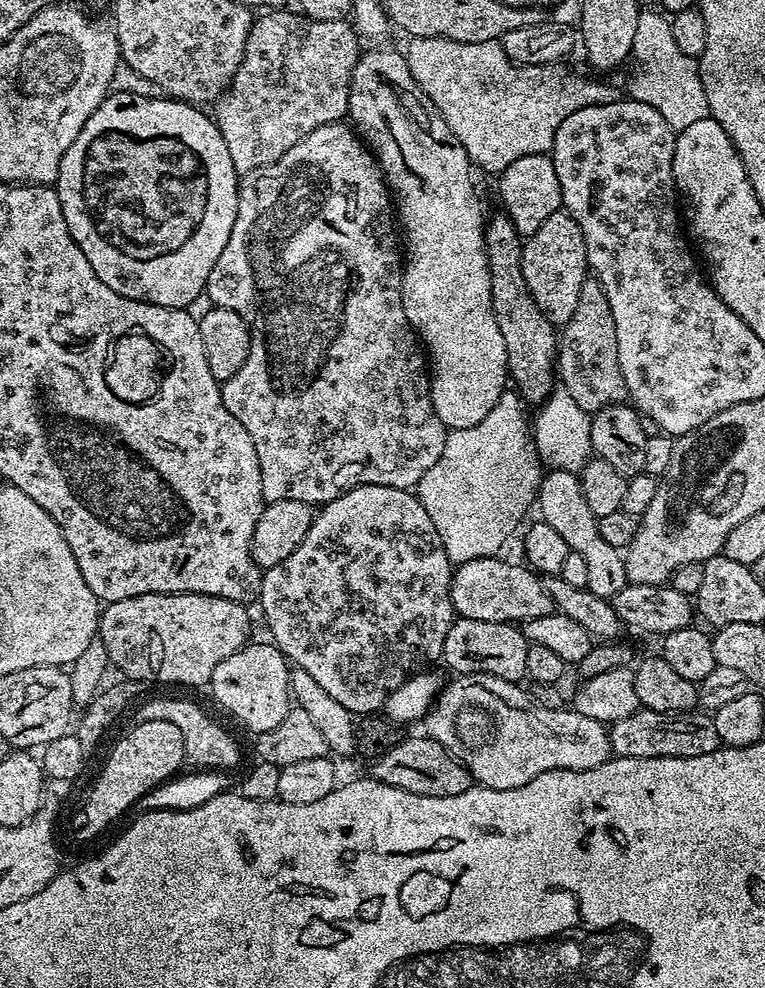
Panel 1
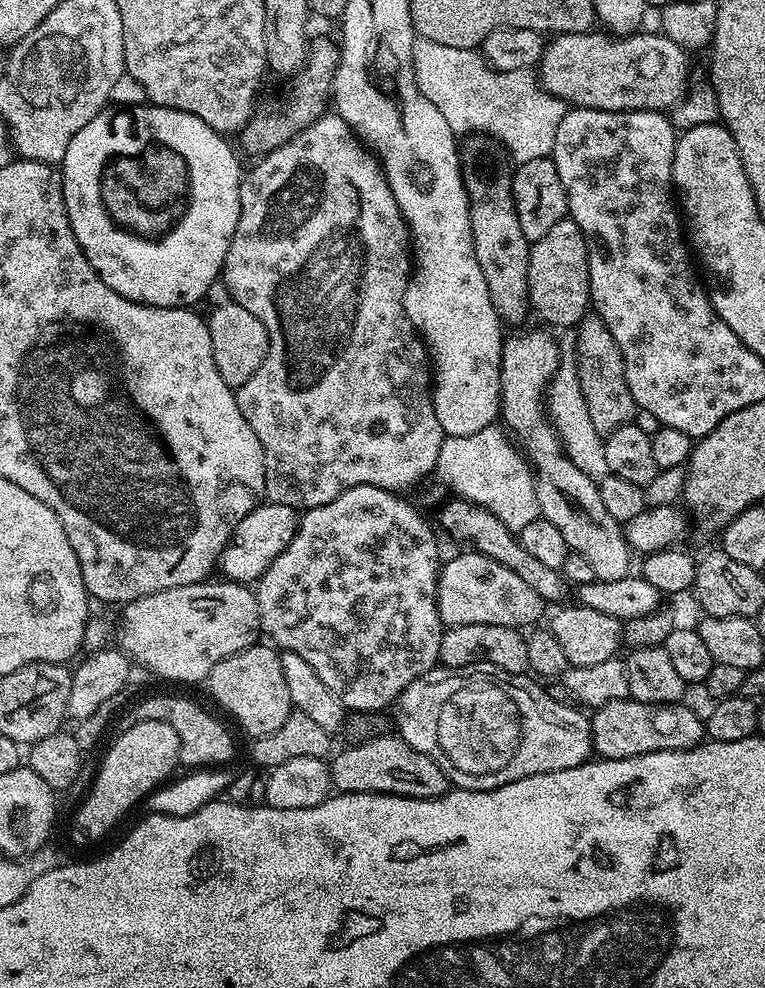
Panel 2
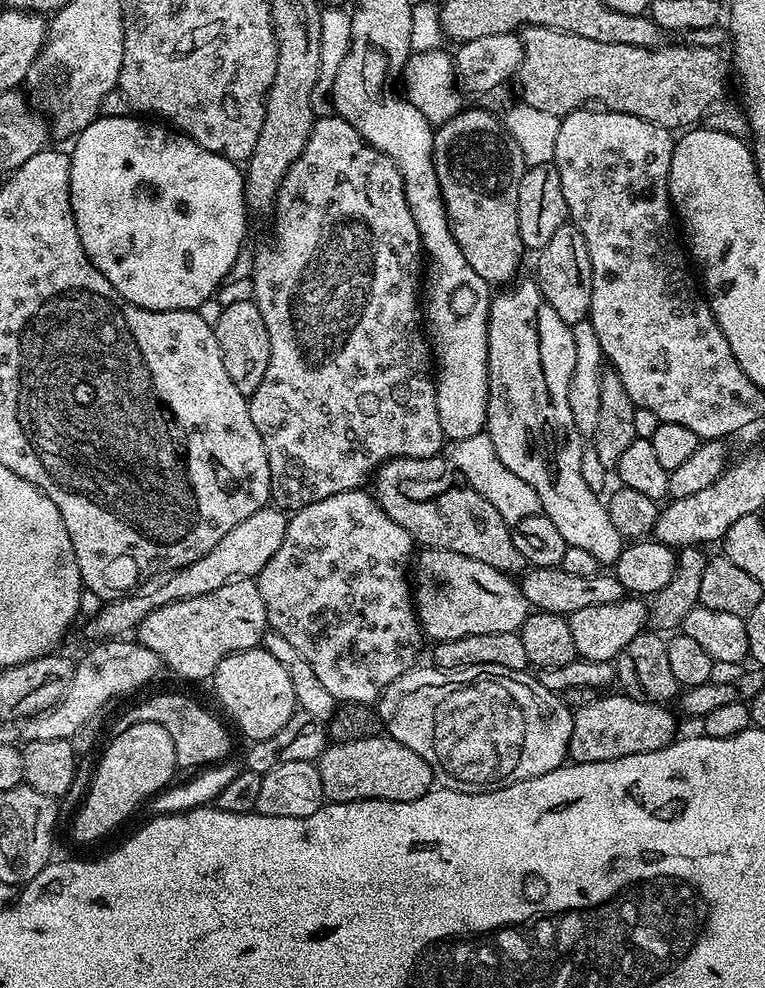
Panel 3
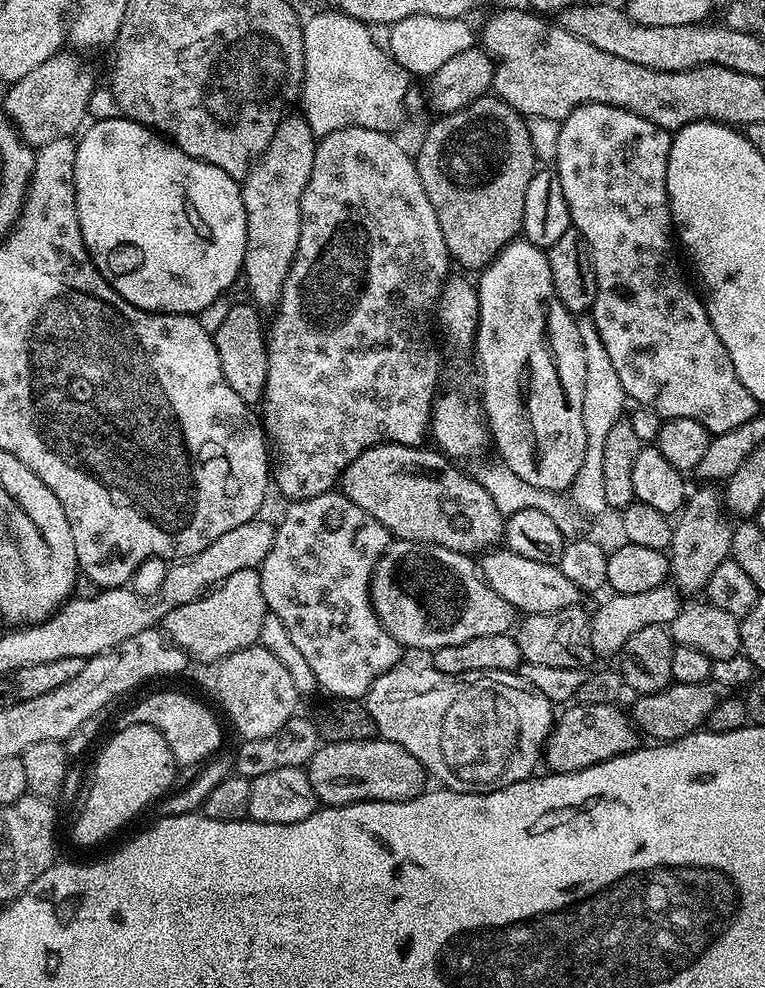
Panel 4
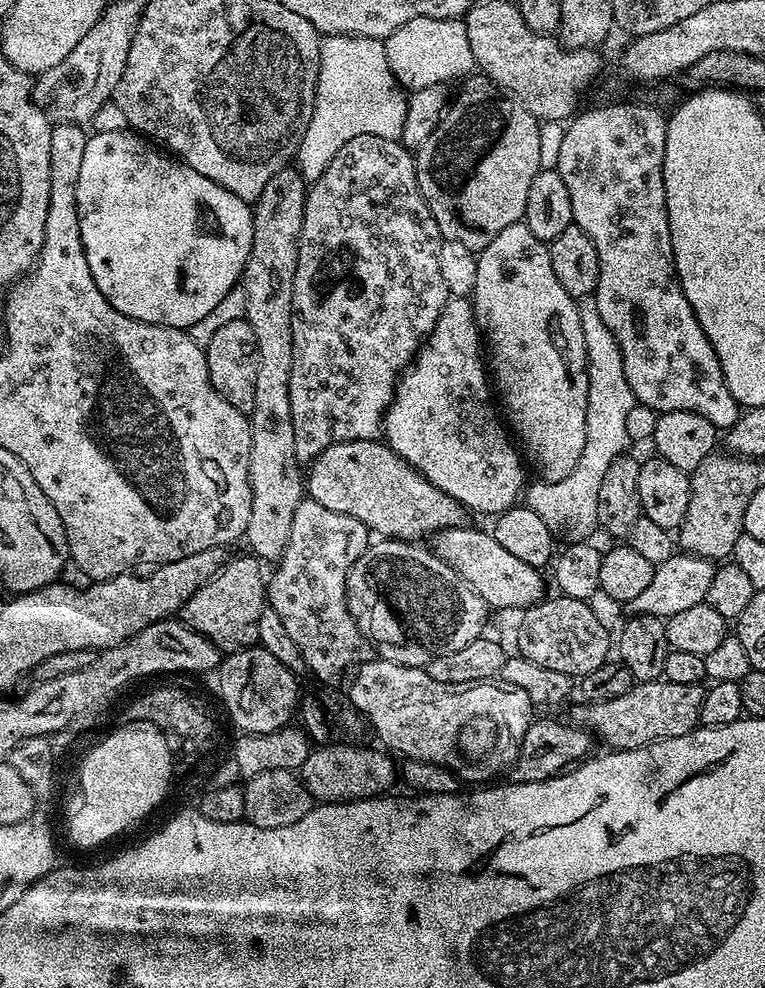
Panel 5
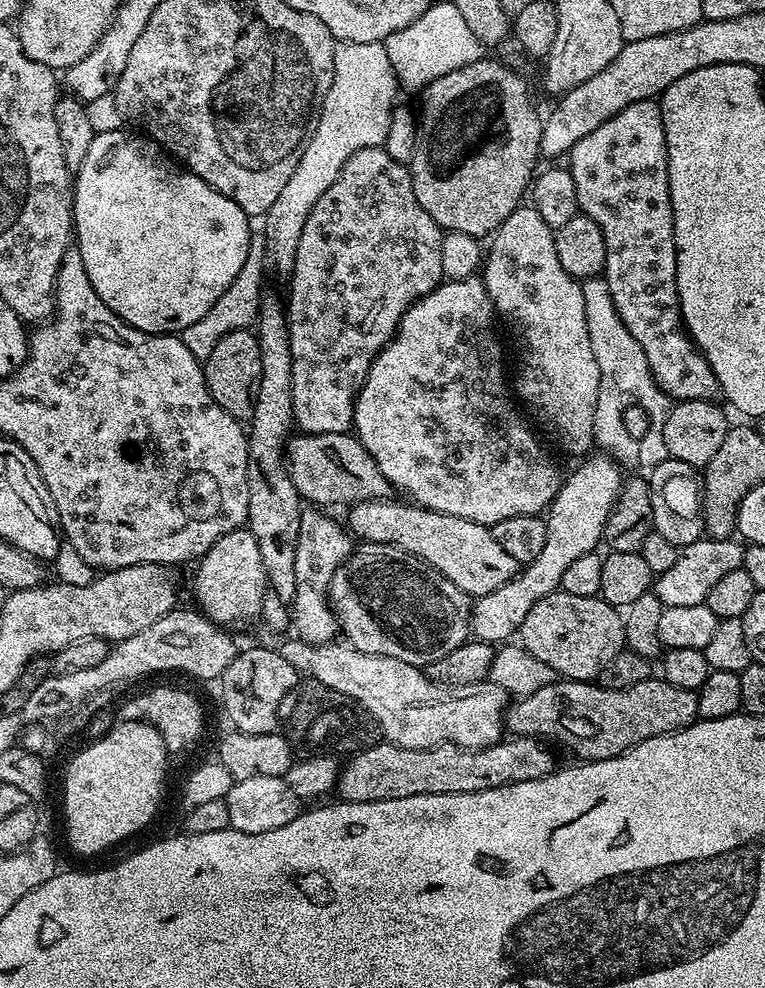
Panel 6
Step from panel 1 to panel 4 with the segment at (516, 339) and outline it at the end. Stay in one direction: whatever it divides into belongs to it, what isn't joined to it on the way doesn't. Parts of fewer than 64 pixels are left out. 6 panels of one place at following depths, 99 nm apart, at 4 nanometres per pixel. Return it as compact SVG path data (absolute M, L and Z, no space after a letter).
M485 94L479 96L470 106L466 106L457 112L452 112L448 116L440 116L437 121L437 124L425 134L424 141L420 144L420 153L418 151L415 153L416 169L422 178L422 186L426 190L426 198L430 198L430 206L434 206L434 214L438 214L438 226L442 226L442 238L446 238L449 257L455 263L457 260L458 263L465 264L468 268L483 270L508 243L521 235L524 227L526 186L530 186L530 178L538 170L538 161L534 154L534 146L530 142L528 120L521 116L519 112L513 110L503 98L495 94Z

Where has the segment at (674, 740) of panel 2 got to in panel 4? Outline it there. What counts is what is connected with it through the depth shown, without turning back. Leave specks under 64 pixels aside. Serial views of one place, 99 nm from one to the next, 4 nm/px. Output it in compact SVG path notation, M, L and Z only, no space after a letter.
M573 703L565 707L564 712L555 717L552 733L544 743L542 753L543 763L548 763L547 771L581 772L598 762L606 762L615 756L641 747L642 736L635 724L632 723L629 713L620 709L619 703L614 704L578 704Z

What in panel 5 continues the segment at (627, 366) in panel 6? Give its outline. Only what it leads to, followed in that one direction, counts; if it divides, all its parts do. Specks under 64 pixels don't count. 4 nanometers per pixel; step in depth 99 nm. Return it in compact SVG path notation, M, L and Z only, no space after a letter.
M584 298L579 301L582 318L582 338L586 338L588 355L588 405L586 406L586 451L574 466L574 470L562 482L529 483L526 488L526 504L539 516L553 526L572 527L573 537L588 538L598 528L598 486L606 478L606 470L620 456L629 451L630 441L626 432L626 414L638 401L626 382L626 370L622 366L622 354L614 334L606 330L602 314L598 314L595 299Z

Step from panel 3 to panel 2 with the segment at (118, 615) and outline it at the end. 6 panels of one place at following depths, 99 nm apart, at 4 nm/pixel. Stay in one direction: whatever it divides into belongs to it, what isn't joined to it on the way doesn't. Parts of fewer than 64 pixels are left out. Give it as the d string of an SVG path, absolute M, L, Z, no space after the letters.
M267 502L257 504L254 510L250 510L250 514L246 514L246 518L242 518L242 522L238 522L230 542L220 556L219 571L237 584L251 585L259 581L274 562L274 558L278 558L278 554L282 554L282 550L290 546L299 525L297 509Z

